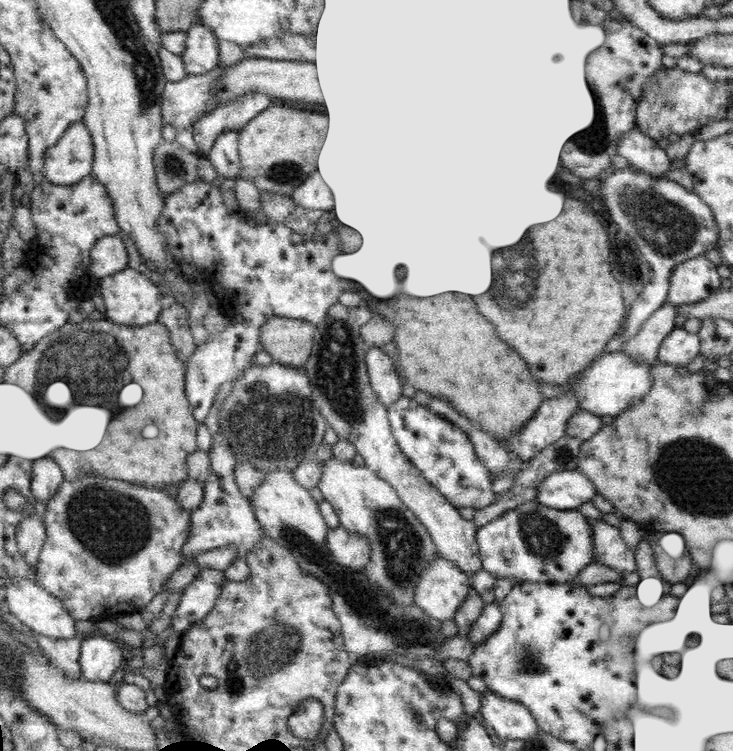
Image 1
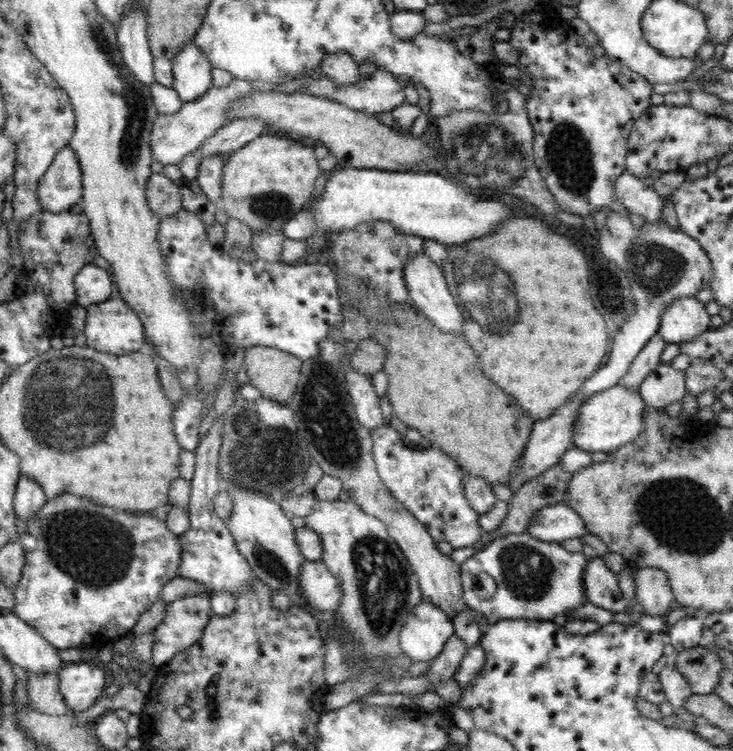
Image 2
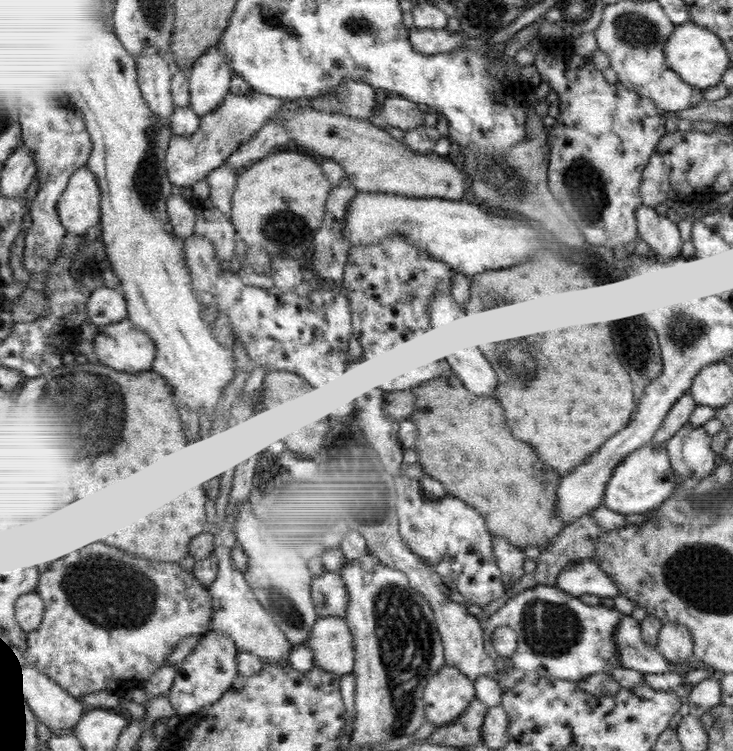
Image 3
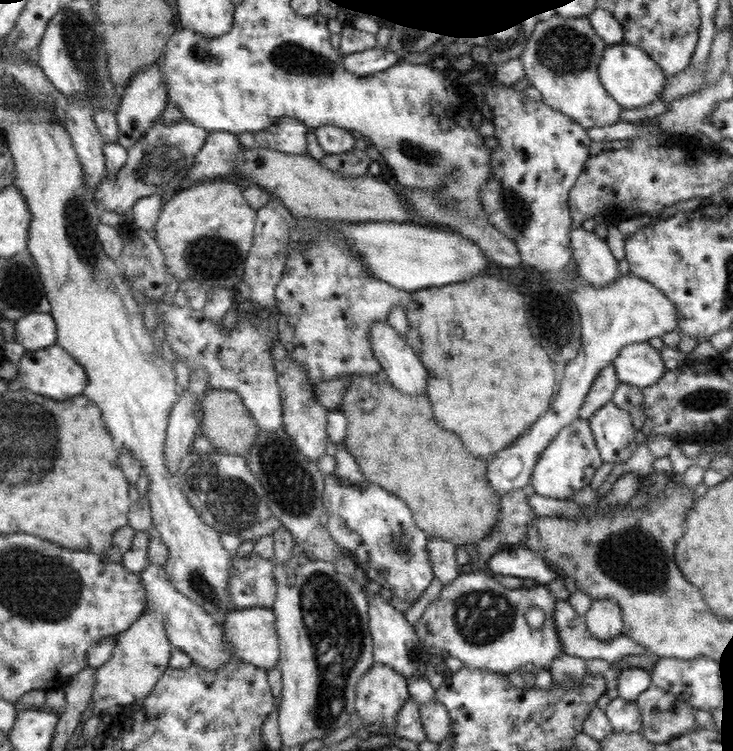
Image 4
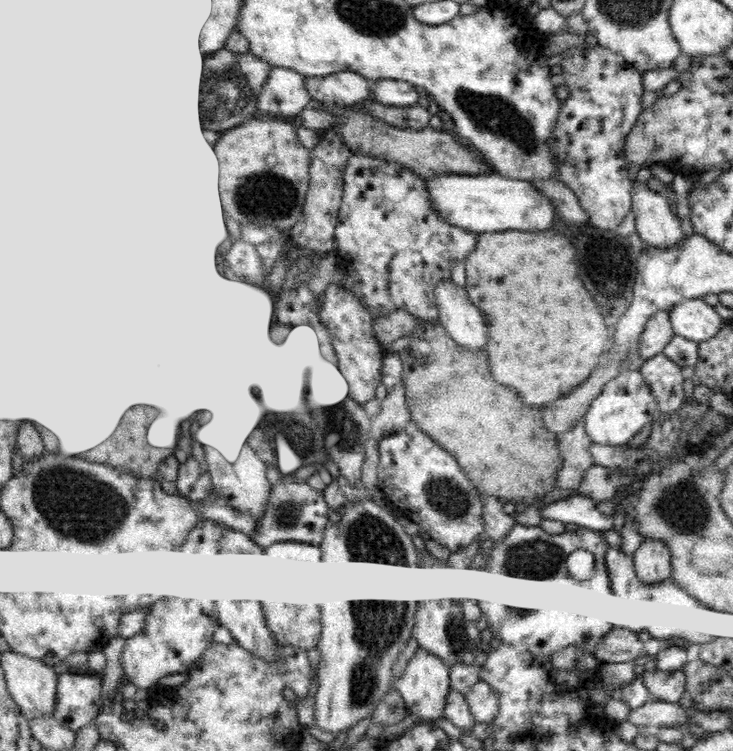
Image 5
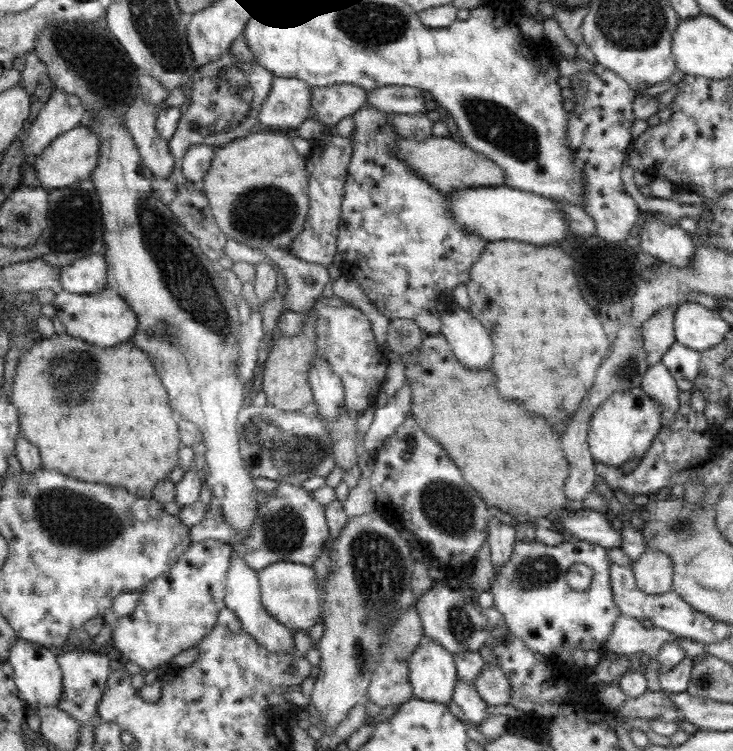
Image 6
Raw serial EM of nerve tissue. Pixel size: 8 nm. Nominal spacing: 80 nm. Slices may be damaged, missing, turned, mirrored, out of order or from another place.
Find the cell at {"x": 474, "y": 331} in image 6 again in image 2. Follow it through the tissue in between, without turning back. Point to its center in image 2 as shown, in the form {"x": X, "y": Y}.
{"x": 426, "y": 281}

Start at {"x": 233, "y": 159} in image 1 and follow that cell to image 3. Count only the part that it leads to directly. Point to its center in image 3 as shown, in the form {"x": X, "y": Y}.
{"x": 224, "y": 182}

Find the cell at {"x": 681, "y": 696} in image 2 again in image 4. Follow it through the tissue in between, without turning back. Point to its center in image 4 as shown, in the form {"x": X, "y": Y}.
{"x": 623, "y": 714}

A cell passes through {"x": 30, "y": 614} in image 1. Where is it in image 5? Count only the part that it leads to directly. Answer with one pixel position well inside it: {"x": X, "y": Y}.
{"x": 33, "y": 684}

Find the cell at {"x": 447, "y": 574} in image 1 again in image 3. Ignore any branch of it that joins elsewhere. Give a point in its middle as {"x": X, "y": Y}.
{"x": 450, "y": 693}

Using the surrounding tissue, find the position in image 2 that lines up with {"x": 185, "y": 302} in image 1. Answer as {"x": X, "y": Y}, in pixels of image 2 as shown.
{"x": 170, "y": 332}

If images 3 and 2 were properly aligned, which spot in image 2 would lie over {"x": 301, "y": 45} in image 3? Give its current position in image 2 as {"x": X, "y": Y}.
{"x": 286, "y": 34}

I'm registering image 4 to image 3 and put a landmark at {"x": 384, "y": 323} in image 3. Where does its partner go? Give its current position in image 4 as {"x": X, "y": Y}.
{"x": 314, "y": 340}

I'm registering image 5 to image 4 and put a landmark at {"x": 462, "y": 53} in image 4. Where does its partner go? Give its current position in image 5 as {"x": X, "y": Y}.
{"x": 525, "y": 4}

